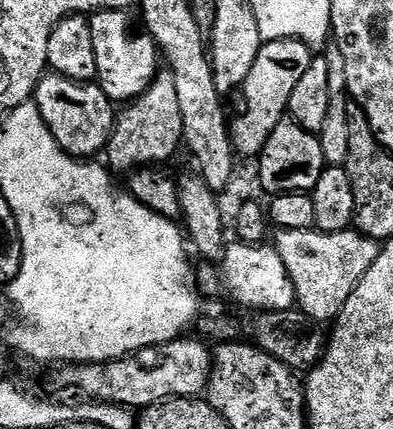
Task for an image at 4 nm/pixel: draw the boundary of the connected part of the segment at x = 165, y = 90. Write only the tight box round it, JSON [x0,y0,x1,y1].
[104,72,184,172]

